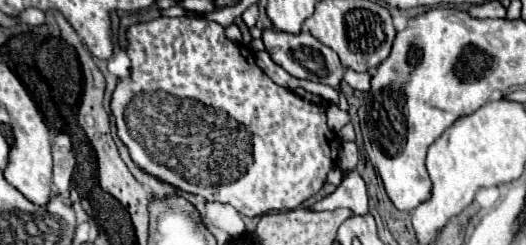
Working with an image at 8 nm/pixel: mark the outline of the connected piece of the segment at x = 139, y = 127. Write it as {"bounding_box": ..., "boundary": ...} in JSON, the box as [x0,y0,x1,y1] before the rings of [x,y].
{"bounding_box":[111,17,339,217],"boundary":[[[157,17],[153,21],[135,23],[127,27],[127,55],[131,59],[131,75],[125,79],[119,79],[113,97],[111,97],[111,113],[115,117],[115,127],[119,139],[127,145],[131,159],[135,165],[145,171],[147,175],[159,179],[161,183],[167,183],[171,187],[177,187],[185,193],[195,193],[205,197],[207,201],[219,201],[235,207],[241,215],[255,217],[269,211],[291,211],[301,207],[311,195],[315,195],[321,185],[325,183],[327,171],[335,165],[337,153],[339,153],[339,137],[329,131],[327,127],[327,105],[325,103],[311,103],[293,91],[279,87],[273,83],[271,77],[267,77],[255,63],[255,55],[247,47],[239,47],[237,43],[229,41],[225,37],[225,31],[219,23],[199,19],[199,17]]]}

